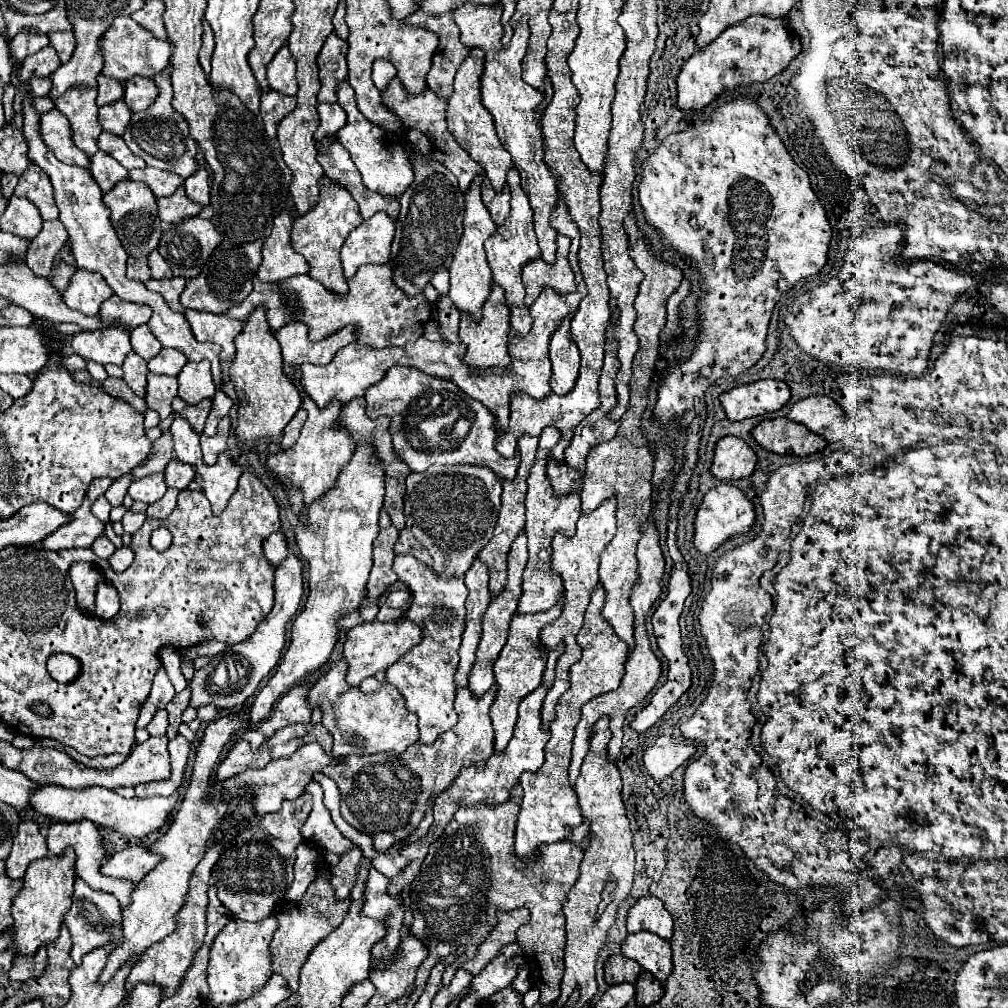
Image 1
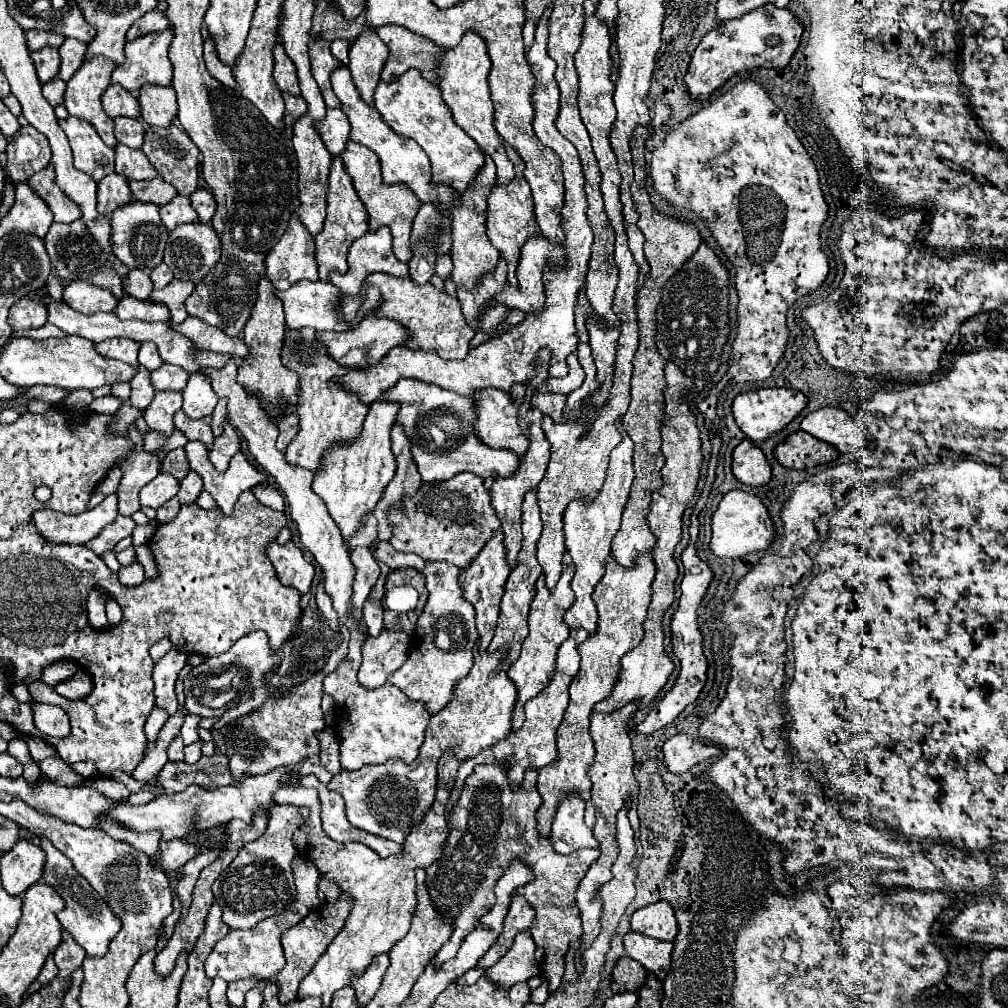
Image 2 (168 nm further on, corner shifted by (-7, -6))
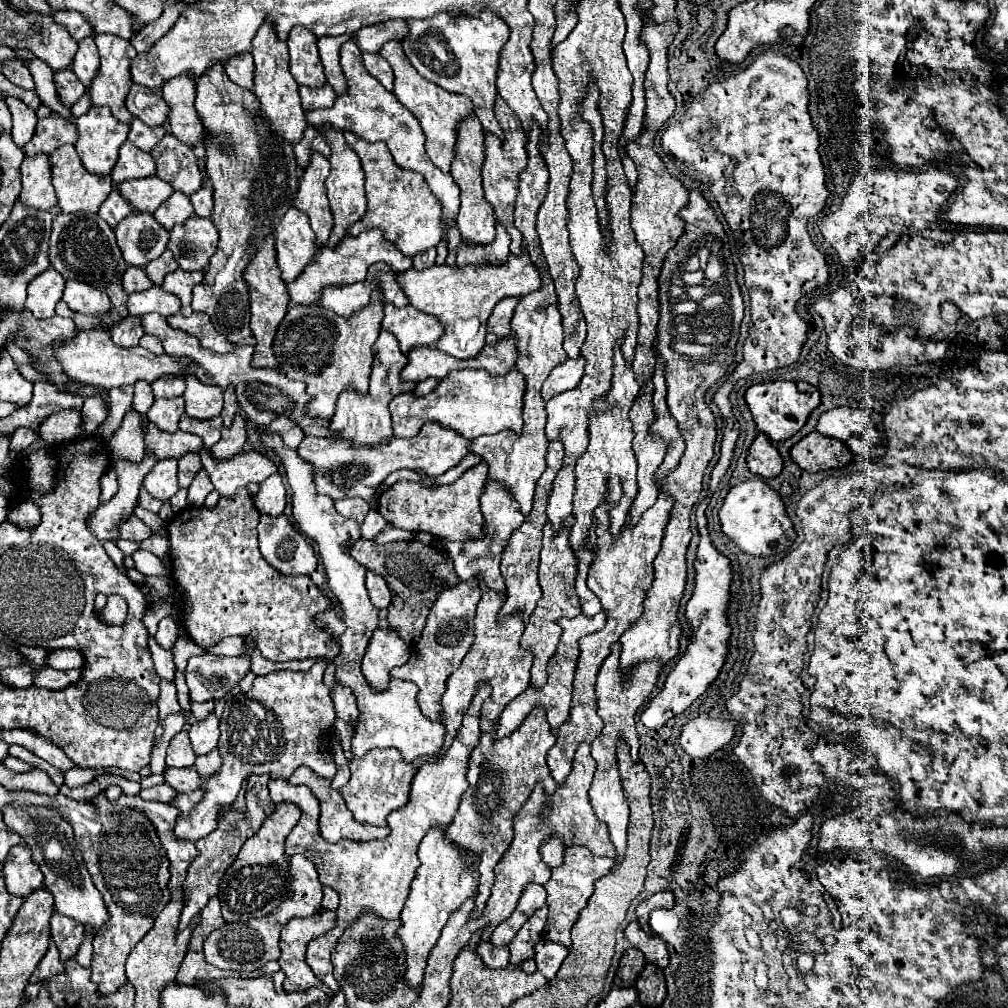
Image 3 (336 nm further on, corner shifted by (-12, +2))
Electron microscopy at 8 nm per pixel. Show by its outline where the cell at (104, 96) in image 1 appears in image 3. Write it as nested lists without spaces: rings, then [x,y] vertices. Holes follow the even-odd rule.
[[[135,84],[131,86],[131,92],[129,92],[129,96],[127,96],[127,110],[129,110],[135,118],[143,120],[147,126],[161,126],[161,124],[165,124],[165,122],[167,122],[167,116],[169,116],[169,112],[171,112],[161,94],[157,96],[153,90],[147,90],[147,88],[135,86]],[[139,92],[145,92],[145,94],[149,94],[149,96],[153,98],[153,104],[151,104],[149,108],[143,108],[143,110],[141,110],[141,108],[135,106],[135,96],[137,96]]]

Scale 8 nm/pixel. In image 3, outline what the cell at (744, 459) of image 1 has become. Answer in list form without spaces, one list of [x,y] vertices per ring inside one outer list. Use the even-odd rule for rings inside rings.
[[[759,434],[753,440],[749,448],[747,464],[753,474],[763,476],[763,478],[775,478],[783,470],[783,458],[779,450],[773,446],[773,442],[767,438],[767,434]]]

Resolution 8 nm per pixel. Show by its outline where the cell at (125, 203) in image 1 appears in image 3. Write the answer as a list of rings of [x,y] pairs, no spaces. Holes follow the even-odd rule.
[[[129,214],[115,228],[115,236],[125,262],[139,268],[159,258],[169,242],[169,232],[155,222],[153,214]]]

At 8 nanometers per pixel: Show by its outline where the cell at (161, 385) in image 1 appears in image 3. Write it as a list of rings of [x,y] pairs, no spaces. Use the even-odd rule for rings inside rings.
[[[157,398],[147,412],[149,422],[153,422],[163,432],[179,430],[179,420],[185,412],[183,398]]]

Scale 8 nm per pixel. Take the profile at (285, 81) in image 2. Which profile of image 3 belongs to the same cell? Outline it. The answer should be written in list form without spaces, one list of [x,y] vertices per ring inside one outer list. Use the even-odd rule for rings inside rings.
[[[293,26],[287,46],[291,54],[291,74],[297,84],[305,84],[309,88],[323,86],[327,78],[317,50],[317,36],[303,26]]]

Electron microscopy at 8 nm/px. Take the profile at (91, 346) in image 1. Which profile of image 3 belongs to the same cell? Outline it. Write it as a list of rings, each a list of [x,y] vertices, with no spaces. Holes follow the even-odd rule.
[[[127,316],[123,318],[119,324],[115,324],[111,328],[111,338],[117,346],[125,346],[125,348],[135,348],[141,340],[141,336],[145,334],[139,316]]]

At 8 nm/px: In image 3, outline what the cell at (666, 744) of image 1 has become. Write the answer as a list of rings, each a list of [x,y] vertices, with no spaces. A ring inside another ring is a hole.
[[[701,714],[683,726],[679,744],[693,758],[707,758],[715,750],[731,742],[735,734],[735,726],[737,726],[735,720],[709,718]]]

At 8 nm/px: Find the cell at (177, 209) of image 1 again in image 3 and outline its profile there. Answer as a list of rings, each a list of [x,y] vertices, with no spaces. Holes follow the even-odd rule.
[[[173,192],[157,210],[155,210],[155,220],[165,228],[171,230],[175,224],[183,224],[183,220],[193,216],[189,196],[183,192]]]

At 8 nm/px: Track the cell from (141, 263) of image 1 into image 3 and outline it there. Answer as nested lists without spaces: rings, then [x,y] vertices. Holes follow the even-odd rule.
[[[129,266],[129,268],[125,270],[121,284],[123,284],[125,292],[129,292],[129,294],[133,294],[133,292],[143,292],[143,290],[147,290],[147,288],[153,286],[151,280],[147,278],[145,270],[143,270],[143,268],[137,268],[137,266]]]

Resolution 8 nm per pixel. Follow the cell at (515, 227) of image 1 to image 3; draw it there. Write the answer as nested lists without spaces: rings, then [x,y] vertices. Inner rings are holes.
[[[497,96],[497,100],[495,100],[495,118],[497,118],[505,138],[499,140],[495,134],[485,134],[485,158],[483,158],[483,166],[481,166],[483,190],[485,190],[485,198],[495,208],[497,222],[503,224],[505,230],[509,232],[509,236],[511,236],[511,252],[513,254],[521,254],[523,236],[513,226],[513,208],[515,208],[515,198],[517,198],[519,170],[523,170],[523,166],[527,166],[525,132],[523,132],[523,126],[521,126],[521,120],[517,118],[517,114],[513,114],[513,110],[507,106],[507,102],[501,96]]]

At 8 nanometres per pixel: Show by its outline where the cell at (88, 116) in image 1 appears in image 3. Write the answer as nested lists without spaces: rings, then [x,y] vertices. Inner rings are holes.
[[[95,34],[95,44],[97,44],[99,54],[101,54],[101,68],[99,68],[99,74],[95,76],[95,82],[91,84],[91,90],[89,90],[93,106],[109,106],[117,120],[131,122],[133,116],[125,108],[125,98],[127,98],[129,88],[133,84],[129,66],[131,66],[131,60],[137,56],[137,52],[129,40],[115,38],[113,34]]]

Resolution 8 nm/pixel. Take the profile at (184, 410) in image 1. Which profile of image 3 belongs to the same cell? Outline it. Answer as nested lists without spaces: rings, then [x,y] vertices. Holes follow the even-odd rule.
[[[183,416],[181,422],[179,422],[179,428],[183,432],[191,432],[191,434],[201,436],[203,438],[203,444],[207,448],[211,448],[215,442],[219,442],[219,438],[221,438],[221,426],[223,426],[223,422],[221,422],[219,416],[215,416],[211,420],[203,420],[203,422],[199,422],[195,418]]]

